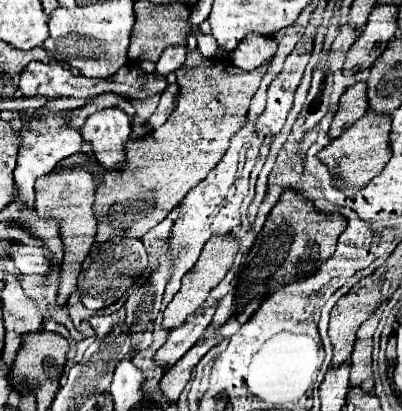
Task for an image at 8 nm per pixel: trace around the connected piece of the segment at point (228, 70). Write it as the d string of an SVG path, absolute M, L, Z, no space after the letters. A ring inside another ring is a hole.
M187 52L185 64L177 70L177 84L181 88L179 106L161 128L149 132L145 138L137 138L137 140L131 138L131 142L125 144L125 166L121 170L105 170L101 164L93 164L91 154L73 154L61 160L55 172L69 170L69 168L85 168L85 170L91 170L93 176L101 178L101 182L95 182L97 190L95 190L95 202L93 202L93 212L97 218L95 242L105 242L113 236L141 238L145 232L157 226L173 210L173 206L177 206L185 198L185 194L197 182L201 182L211 172L211 168L225 154L229 146L229 138L245 124L249 100L257 92L265 72L267 72L267 64L259 66L257 70L245 72L245 70L237 70L225 58L221 60L203 58L199 52Z

